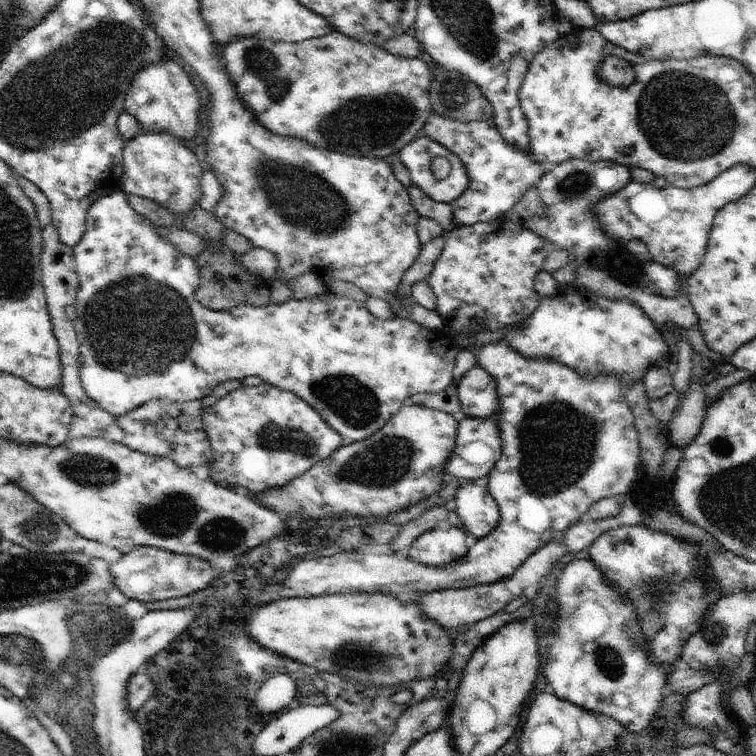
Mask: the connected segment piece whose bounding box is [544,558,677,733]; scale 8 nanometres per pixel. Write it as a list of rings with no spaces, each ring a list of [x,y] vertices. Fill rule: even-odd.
[[[591,558],[573,559],[564,567],[559,576],[557,600],[554,642],[544,668],[544,676],[554,695],[584,710],[616,719],[629,733],[648,730],[658,716],[664,697],[668,698],[663,692],[669,683],[670,672],[677,666],[653,663],[649,659],[649,650],[643,647],[645,636],[638,624],[637,608],[633,607],[633,602],[617,591],[616,583],[609,583],[605,579]]]

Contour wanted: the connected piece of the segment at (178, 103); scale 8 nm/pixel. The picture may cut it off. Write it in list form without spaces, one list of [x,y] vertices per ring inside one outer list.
[[[164,58],[159,63],[148,65],[137,72],[123,104],[124,112],[130,113],[137,120],[142,132],[170,133],[187,144],[196,138],[196,132],[200,128],[200,96],[196,89],[197,84],[197,80],[188,68],[179,65],[175,60]]]

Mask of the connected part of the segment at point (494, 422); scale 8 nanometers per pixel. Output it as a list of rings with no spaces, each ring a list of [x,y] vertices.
[[[471,416],[459,417],[456,446],[447,461],[447,474],[456,476],[462,482],[474,481],[476,478],[488,476],[496,461],[501,457],[503,442],[499,427],[498,416],[476,418]]]

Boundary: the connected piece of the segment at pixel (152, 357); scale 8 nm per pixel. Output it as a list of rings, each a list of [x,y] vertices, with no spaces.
[[[124,192],[100,197],[88,209],[86,220],[85,233],[81,241],[72,249],[74,264],[81,282],[74,304],[77,317],[72,323],[79,342],[83,389],[92,400],[115,417],[137,409],[152,399],[168,399],[172,402],[205,402],[214,389],[226,381],[243,381],[244,378],[259,376],[264,383],[277,386],[280,390],[296,393],[319,412],[319,415],[346,440],[346,444],[350,444],[350,442],[364,440],[378,432],[404,406],[404,401],[408,397],[418,393],[439,393],[452,384],[455,360],[460,346],[452,344],[448,338],[442,338],[443,336],[439,336],[437,331],[425,329],[408,319],[396,317],[379,319],[367,310],[367,306],[362,301],[355,301],[334,293],[322,293],[303,299],[292,298],[284,304],[270,304],[265,307],[241,302],[238,306],[225,311],[213,311],[195,299],[195,292],[201,281],[200,265],[196,264],[196,260],[192,257],[180,254],[172,243],[160,237],[151,221],[131,207]]]

